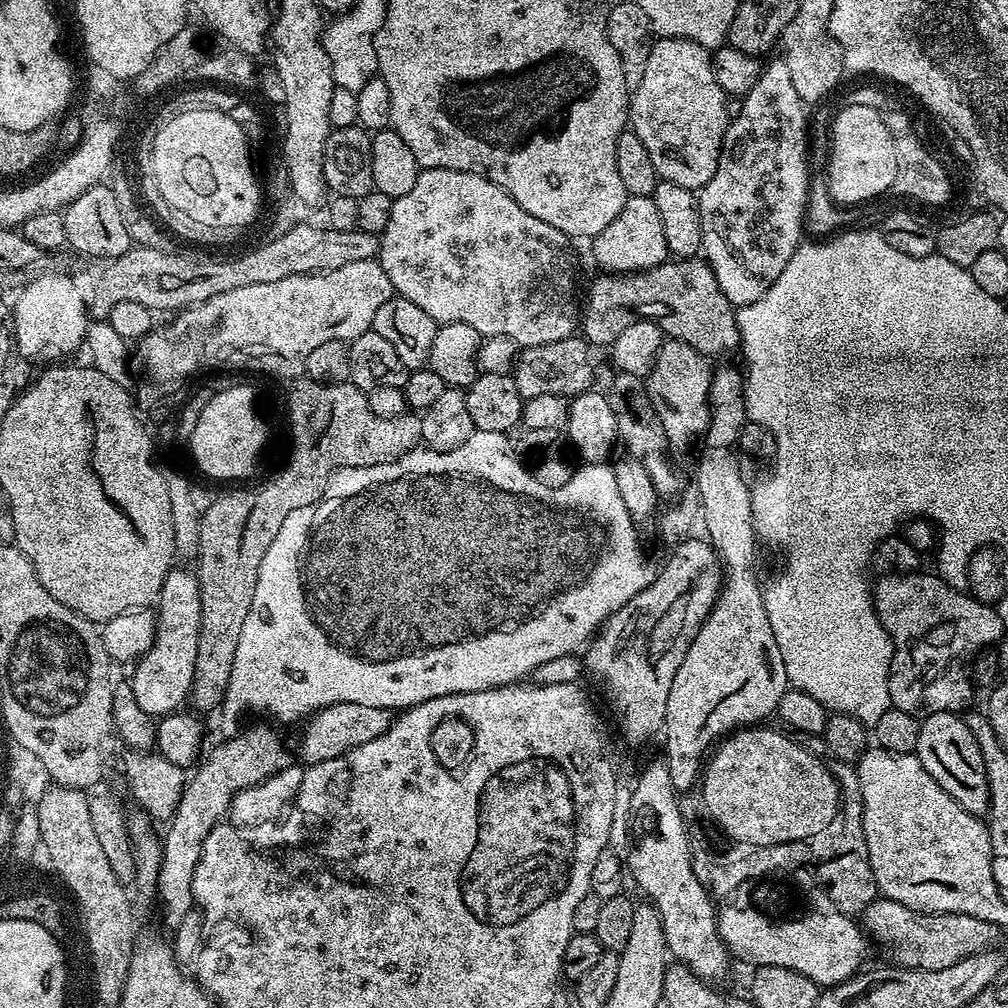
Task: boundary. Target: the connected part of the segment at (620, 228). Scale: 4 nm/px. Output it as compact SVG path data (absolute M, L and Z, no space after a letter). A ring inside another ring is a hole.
M629 196L618 218L614 218L606 230L594 237L591 244L593 258L608 274L627 274L642 272L645 268L657 268L670 256L666 234L662 230L662 214L658 214L658 206L654 206L651 196Z

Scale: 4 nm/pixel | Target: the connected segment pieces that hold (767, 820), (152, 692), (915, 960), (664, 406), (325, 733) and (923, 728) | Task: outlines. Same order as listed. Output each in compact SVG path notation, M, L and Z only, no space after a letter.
M748 726L743 730L737 731L735 734L729 735L727 739L725 739L723 743L721 743L719 747L711 753L710 759L707 761L706 767L702 772L702 788L704 784L705 810L712 815L713 822L716 823L730 839L732 839L732 842L735 842L740 846L753 844L759 848L769 848L775 844L793 844L796 840L805 840L814 834L818 834L822 830L826 830L832 823L834 823L836 816L840 813L842 793L833 769L831 767L828 769L818 757L811 756L811 754L808 753L802 745L795 744L795 742L791 740L791 738L793 739L791 735L785 734L783 731L780 731L781 733L775 732L772 728L764 727L768 726Z
M180 566L173 567L168 573L166 582L160 591L158 611L156 612L156 637L146 650L146 654L135 661L130 677L130 683L134 690L134 699L146 714L153 718L163 718L175 713L180 703L189 699L194 682L194 662L198 658L198 636L200 634L200 623L202 622L202 606L200 605L200 581L195 571L187 572Z
M885 898L876 899L863 912L862 928L873 941L876 939L883 944L893 962L904 968L902 970L924 972L946 969L946 967L954 965L955 962L967 959L977 952L985 951L991 940L998 934L997 927L986 921L978 920L974 916L962 913L925 914Z
M665 339L660 345L656 360L646 377L648 397L662 418L662 430L666 430L669 445L688 448L699 441L712 421L712 409L708 406L708 386L711 380L709 361L698 350L686 346L686 342Z
M342 702L331 704L307 717L308 725L300 736L299 763L304 766L315 766L330 758L345 756L358 746L366 746L392 725L394 716L387 707L379 704L359 704L358 702Z
M939 712L920 720L920 733L915 756L930 777L954 800L976 817L988 811L988 775L982 762L982 750L974 734L966 726L964 716L954 712Z

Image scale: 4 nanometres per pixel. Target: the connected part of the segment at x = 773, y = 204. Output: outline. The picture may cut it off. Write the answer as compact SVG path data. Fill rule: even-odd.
M782 58L765 63L759 78L739 101L740 109L728 121L724 141L720 147L718 170L714 178L699 189L700 225L702 226L702 252L708 265L718 278L722 294L734 306L758 302L770 286L786 270L786 262L794 258L802 243L804 230L804 207L808 205L809 145L806 143L805 105L794 90L790 70Z

